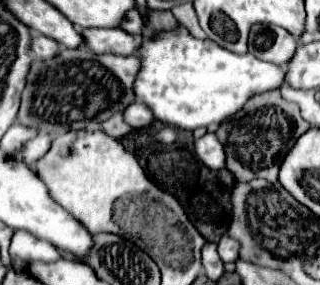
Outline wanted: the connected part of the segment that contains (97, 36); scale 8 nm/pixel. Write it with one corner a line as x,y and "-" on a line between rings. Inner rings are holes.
81,29
83,43
93,53
119,53
119,55
133,55
139,47
141,37
127,35
125,31
113,29

